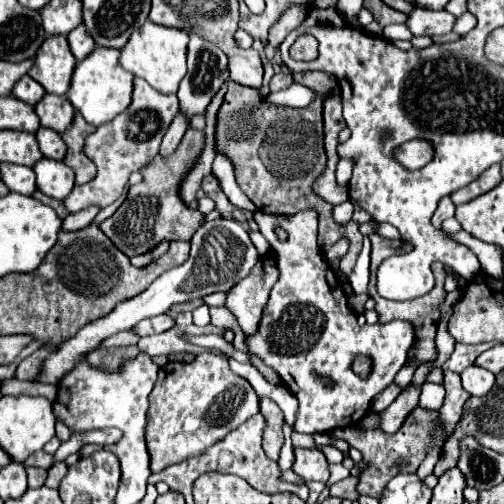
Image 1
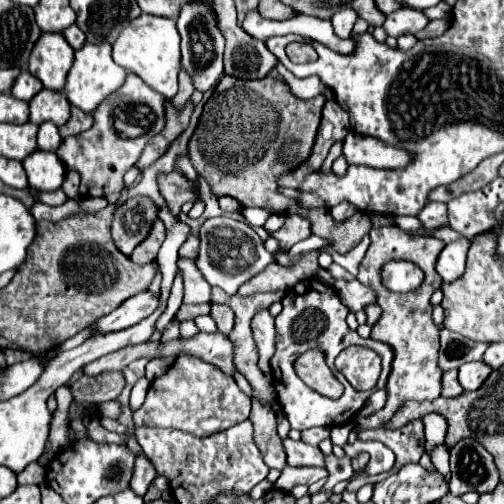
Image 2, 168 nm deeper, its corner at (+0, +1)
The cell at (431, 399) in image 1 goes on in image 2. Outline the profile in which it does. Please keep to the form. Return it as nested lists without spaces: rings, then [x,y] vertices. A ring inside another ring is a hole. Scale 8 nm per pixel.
[[[428,414],[422,420],[424,420],[424,432],[426,432],[426,452],[430,454],[430,450],[436,444],[444,444],[444,436],[446,436],[448,426],[440,414]]]

